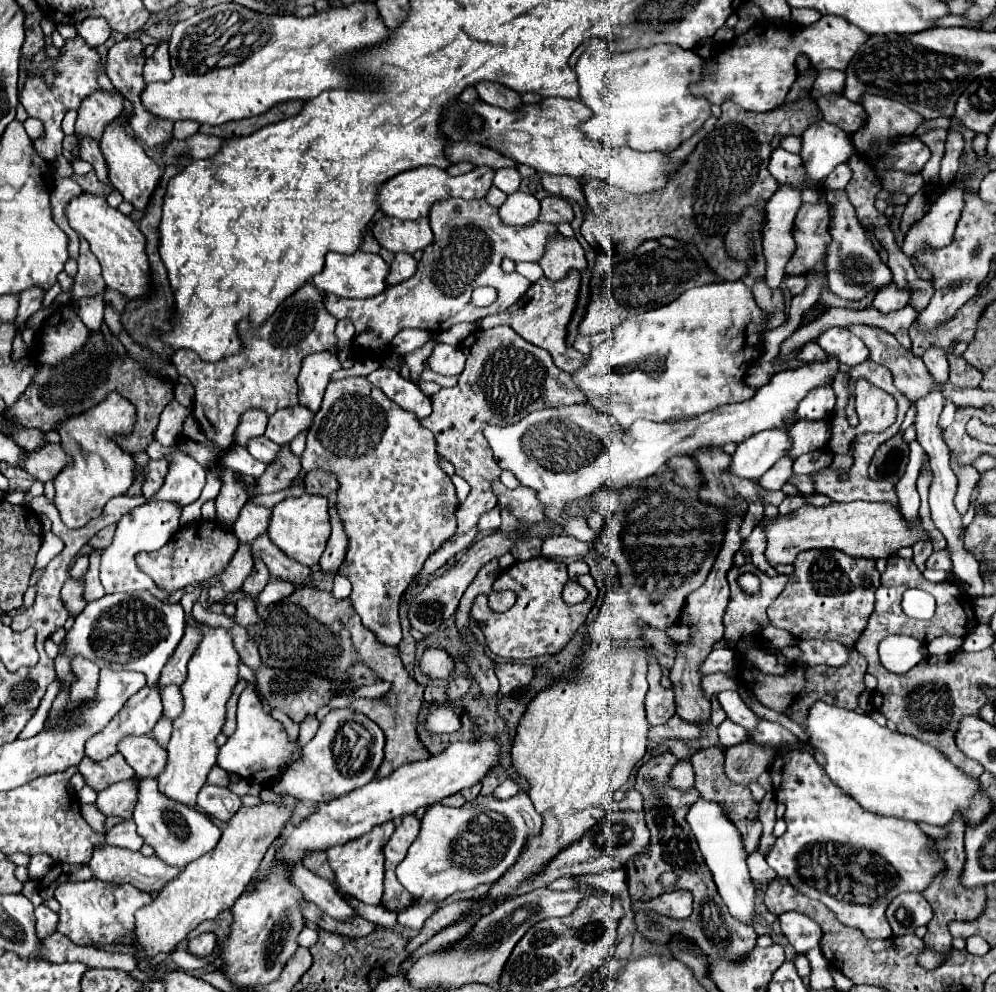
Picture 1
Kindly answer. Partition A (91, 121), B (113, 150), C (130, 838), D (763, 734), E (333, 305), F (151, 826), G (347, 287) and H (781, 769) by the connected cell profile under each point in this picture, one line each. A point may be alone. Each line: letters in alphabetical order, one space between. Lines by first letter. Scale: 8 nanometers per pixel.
A
B
C
D H
E
F
G

